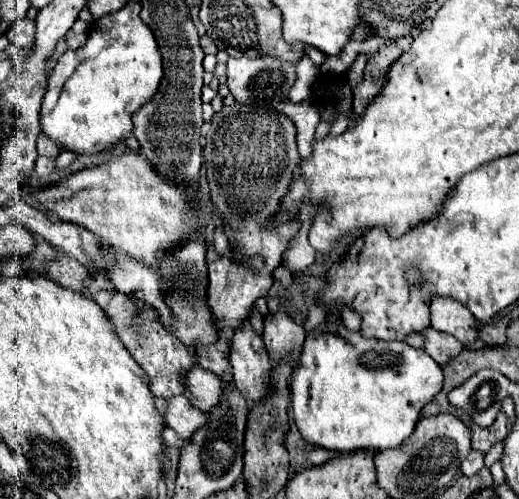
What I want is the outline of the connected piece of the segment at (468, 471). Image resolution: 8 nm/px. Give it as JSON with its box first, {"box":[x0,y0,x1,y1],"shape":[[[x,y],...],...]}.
{"box":[462,451,484,477],"shape":[[[470,451],[470,455],[468,455],[468,459],[464,459],[462,461],[462,475],[464,477],[472,477],[472,475],[476,475],[480,469],[484,467],[484,455],[480,453],[480,451]]]}

